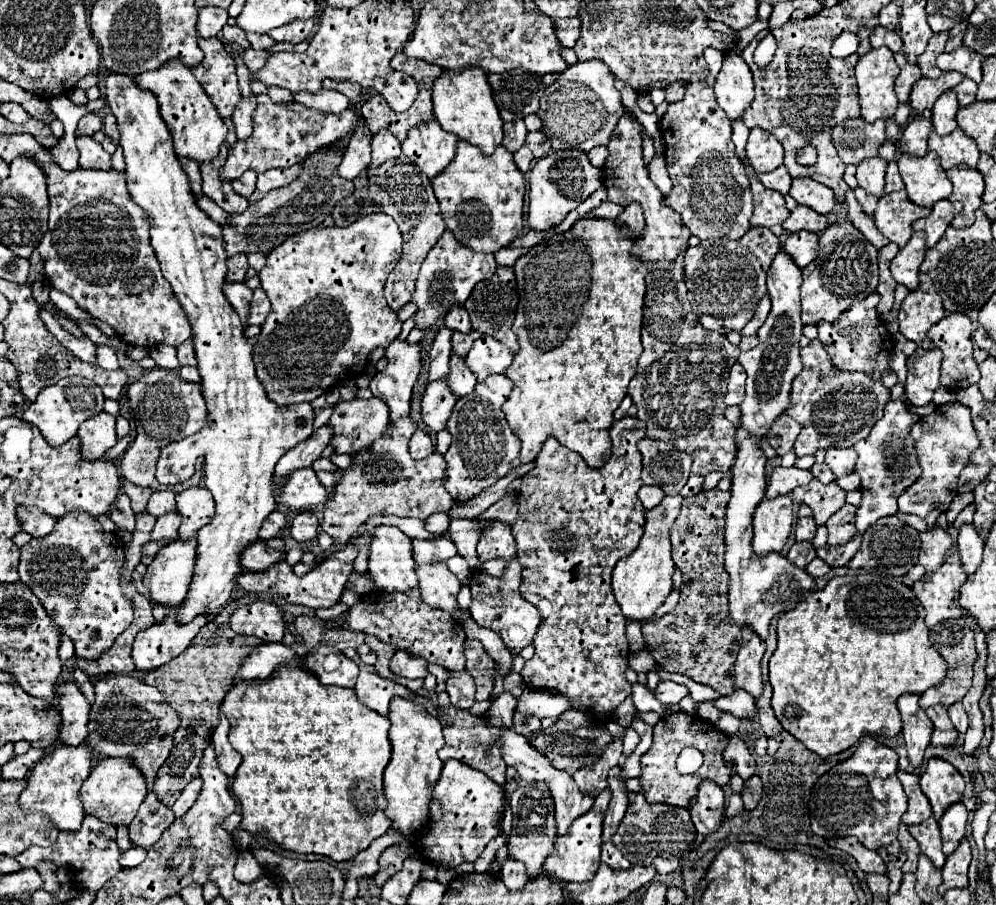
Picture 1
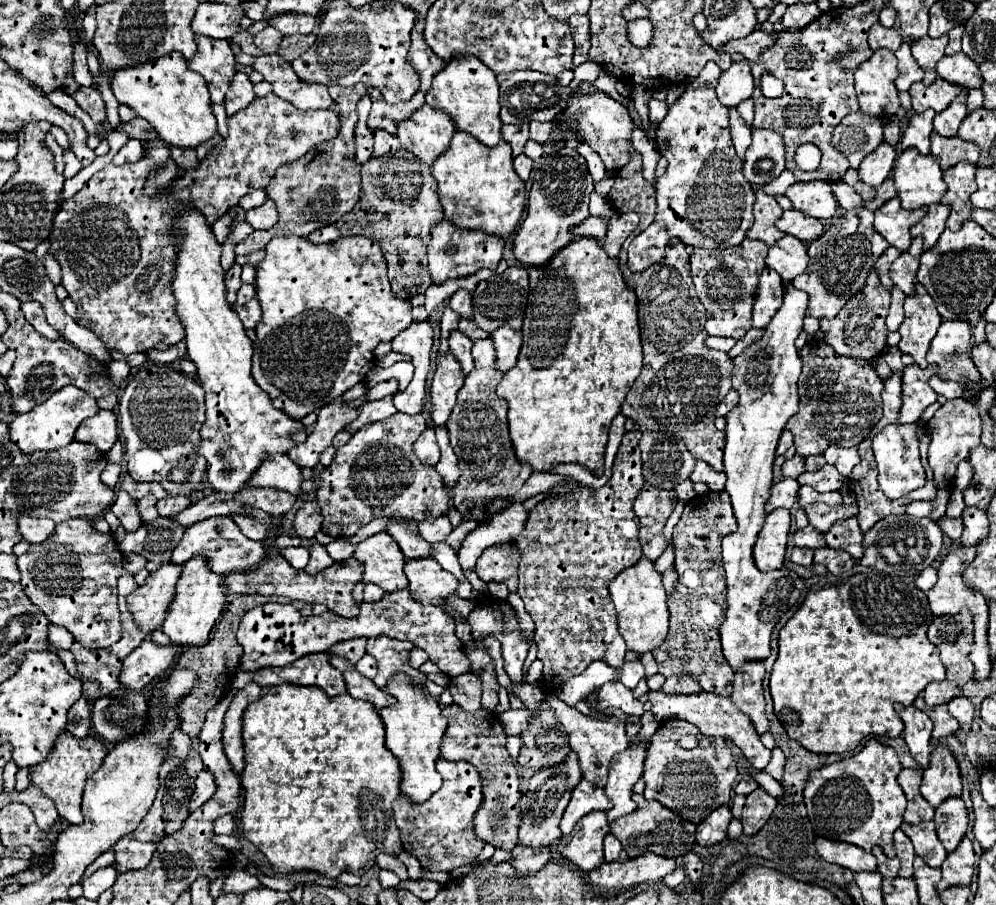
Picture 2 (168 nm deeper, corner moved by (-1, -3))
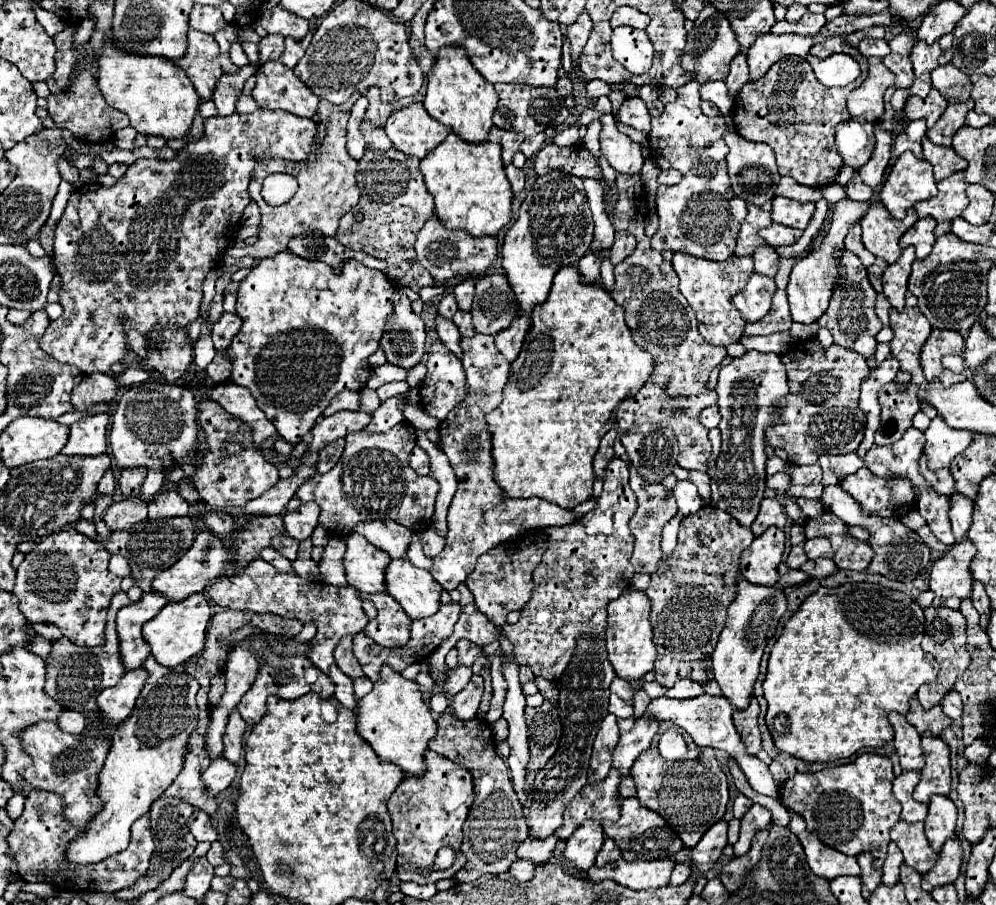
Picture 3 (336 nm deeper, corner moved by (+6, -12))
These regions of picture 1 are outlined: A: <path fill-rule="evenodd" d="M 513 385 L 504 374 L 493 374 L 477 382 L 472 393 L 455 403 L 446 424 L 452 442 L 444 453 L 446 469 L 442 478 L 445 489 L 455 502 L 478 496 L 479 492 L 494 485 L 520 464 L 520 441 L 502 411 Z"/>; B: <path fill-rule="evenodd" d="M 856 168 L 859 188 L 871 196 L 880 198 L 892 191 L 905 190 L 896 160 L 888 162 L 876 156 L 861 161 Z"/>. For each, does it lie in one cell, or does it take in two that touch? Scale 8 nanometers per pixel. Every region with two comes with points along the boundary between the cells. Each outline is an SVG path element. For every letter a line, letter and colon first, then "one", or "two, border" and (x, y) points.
A: one
B: two, border (888, 162), (884, 174), (884, 190), (886, 192)

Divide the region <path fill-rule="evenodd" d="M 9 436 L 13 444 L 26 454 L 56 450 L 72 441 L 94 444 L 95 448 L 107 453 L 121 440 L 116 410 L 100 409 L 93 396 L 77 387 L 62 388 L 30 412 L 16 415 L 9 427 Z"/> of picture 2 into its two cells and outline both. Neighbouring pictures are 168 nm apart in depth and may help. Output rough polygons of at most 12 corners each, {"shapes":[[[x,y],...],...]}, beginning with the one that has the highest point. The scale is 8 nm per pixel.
{"shapes":[[[65,387],[16,415],[10,440],[26,454],[63,448],[96,399]],[[116,410],[80,423],[74,441],[109,452],[121,440]]]}

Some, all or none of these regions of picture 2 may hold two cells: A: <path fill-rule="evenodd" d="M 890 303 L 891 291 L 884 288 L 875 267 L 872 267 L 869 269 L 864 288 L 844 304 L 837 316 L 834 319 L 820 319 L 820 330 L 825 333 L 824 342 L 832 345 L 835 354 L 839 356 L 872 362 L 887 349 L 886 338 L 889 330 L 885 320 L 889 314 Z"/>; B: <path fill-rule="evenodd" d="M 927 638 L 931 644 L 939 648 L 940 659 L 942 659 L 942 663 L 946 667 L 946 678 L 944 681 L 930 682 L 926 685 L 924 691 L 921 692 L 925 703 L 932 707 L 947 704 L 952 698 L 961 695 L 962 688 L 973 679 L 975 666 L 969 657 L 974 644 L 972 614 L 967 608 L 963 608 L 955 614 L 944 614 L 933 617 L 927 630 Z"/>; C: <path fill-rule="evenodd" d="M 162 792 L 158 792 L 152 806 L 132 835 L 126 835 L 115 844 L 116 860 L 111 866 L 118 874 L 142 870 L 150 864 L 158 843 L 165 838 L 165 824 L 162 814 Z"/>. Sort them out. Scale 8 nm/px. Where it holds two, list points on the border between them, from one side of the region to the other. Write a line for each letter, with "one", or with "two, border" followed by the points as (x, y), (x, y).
A: one
B: one
C: two, border (131, 835), (140, 841), (155, 841), (157, 843)

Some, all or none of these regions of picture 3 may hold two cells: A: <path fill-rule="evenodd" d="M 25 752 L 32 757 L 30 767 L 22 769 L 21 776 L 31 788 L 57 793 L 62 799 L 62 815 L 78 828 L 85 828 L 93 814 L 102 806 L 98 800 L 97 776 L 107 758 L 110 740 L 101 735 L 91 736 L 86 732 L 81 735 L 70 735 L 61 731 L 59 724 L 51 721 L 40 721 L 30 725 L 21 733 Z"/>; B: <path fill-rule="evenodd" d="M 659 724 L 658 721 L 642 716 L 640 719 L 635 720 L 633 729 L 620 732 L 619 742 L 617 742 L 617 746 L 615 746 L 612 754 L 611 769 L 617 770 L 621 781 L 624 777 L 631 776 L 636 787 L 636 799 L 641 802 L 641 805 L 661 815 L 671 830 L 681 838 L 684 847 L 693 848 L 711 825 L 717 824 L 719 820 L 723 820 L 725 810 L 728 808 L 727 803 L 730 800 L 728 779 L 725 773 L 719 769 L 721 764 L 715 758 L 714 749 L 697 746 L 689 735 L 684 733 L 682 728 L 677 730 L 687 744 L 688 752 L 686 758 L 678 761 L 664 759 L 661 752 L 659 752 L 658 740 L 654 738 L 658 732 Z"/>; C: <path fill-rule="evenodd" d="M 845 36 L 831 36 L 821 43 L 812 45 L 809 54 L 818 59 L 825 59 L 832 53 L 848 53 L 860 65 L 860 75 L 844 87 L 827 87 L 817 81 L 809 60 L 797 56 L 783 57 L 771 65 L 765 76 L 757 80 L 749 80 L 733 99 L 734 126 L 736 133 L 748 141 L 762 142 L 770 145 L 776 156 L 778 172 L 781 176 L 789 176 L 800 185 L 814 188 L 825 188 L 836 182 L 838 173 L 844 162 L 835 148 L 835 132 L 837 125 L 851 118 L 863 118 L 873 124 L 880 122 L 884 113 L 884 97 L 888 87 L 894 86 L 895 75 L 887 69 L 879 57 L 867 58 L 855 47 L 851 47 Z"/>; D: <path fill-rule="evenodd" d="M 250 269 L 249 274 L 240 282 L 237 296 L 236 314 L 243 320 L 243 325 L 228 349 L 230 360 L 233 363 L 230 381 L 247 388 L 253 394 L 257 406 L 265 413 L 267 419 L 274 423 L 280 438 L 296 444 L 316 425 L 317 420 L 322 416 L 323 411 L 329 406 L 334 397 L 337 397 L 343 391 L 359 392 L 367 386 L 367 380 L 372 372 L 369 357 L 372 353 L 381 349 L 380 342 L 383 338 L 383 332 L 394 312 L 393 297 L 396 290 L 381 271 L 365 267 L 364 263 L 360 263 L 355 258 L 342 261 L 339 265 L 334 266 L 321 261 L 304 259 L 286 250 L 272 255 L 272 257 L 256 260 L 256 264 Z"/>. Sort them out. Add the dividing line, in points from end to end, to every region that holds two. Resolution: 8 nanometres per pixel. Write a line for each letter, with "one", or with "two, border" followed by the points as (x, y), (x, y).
A: one
B: two, border (654, 738), (650, 746), (632, 763), (629, 771), (630, 775)
C: two, border (868, 58), (865, 78), (846, 97), (845, 105), (851, 117)
D: one

